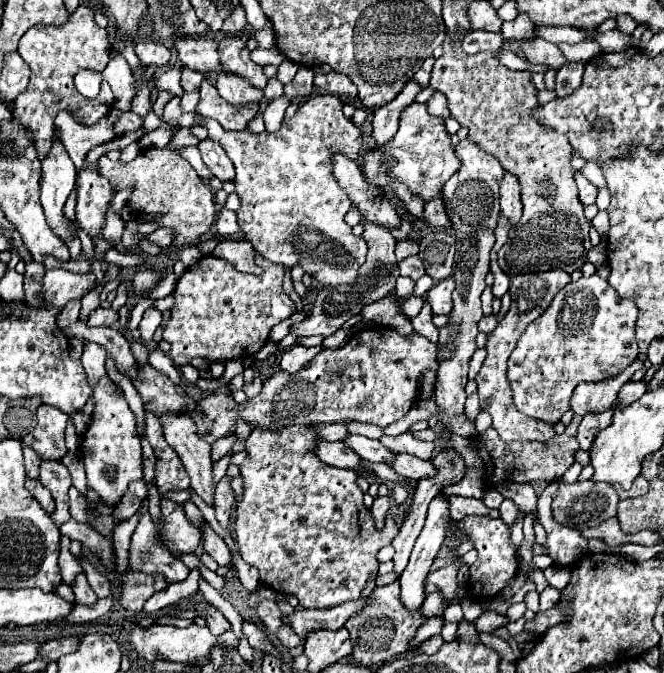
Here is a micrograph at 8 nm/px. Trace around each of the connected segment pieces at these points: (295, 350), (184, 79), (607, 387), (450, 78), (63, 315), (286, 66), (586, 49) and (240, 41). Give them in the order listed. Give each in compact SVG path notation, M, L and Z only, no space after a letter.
M293 345L289 347L279 363L279 369L285 373L297 373L301 371L301 367L305 367L323 347L301 347L301 345Z
M187 67L181 69L181 87L183 87L185 93L199 91L199 85L201 85L203 79L205 79L205 75L201 75L199 71L191 71Z
M635 359L623 373L619 373L613 379L605 379L601 383L579 383L571 397L571 411L577 415L585 415L585 413L613 409L613 403L617 399L621 385L625 385L629 377L641 367L643 363Z
M449 39L443 43L445 53L435 61L431 73L431 87L441 91L449 99L451 115L461 123L461 127L469 129L467 139L477 143L483 151L497 155L499 163L505 171L513 173L521 183L521 201L523 201L523 217L521 221L511 227L507 243L499 249L499 265L509 275L515 277L519 273L531 271L551 271L563 269L573 273L581 269L587 261L587 253L591 251L589 229L591 223L583 215L583 203L577 199L577 183L575 183L575 169L571 167L571 145L565 135L555 131L545 131L535 119L531 119L529 111L539 101L535 97L535 87L531 83L529 71L511 71L497 61L497 51L487 51L479 55L465 55L461 47L451 47Z
M71 301L65 305L65 309L57 315L57 325L61 329L69 327L69 325L75 325L77 319L79 319L79 309L81 309L81 303L79 301Z
M285 59L285 61L279 65L279 73L277 73L277 79L279 79L279 81L285 85L285 83L289 83L289 81L295 77L297 69L299 69L299 65L297 65L297 63L293 63L293 61Z
M581 41L577 45L561 43L559 49L567 55L567 61L589 61L589 59L601 55L601 47L597 41Z
M247 33L233 35L233 37L223 37L219 41L219 51L221 51L221 69L229 71L233 75L241 75L243 79L249 79L253 87L263 89L267 83L267 77L259 65L255 65L249 59L249 51L245 49L247 43Z

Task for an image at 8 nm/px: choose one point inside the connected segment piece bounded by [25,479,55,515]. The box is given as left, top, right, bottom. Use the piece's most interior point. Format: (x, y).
(34, 487)

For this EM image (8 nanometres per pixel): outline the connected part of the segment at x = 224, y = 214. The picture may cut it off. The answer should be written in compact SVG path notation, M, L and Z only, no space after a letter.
M221 211L217 221L215 221L215 229L221 235L233 235L239 231L239 223L237 223L237 213L235 211Z

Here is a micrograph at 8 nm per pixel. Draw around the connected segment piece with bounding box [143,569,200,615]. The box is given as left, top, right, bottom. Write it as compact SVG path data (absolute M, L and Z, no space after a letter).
M198 569L190 571L187 579L179 583L171 583L160 592L155 593L144 605L143 611L152 615L169 606L177 604L182 598L186 598L198 591L200 572Z

